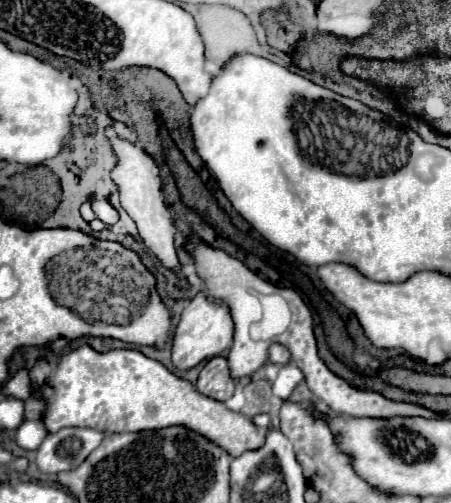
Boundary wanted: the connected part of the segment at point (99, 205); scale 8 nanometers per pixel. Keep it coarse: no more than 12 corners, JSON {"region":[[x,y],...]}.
{"region":[[92,197],[92,209],[104,223],[118,221],[118,211],[106,197]]}

